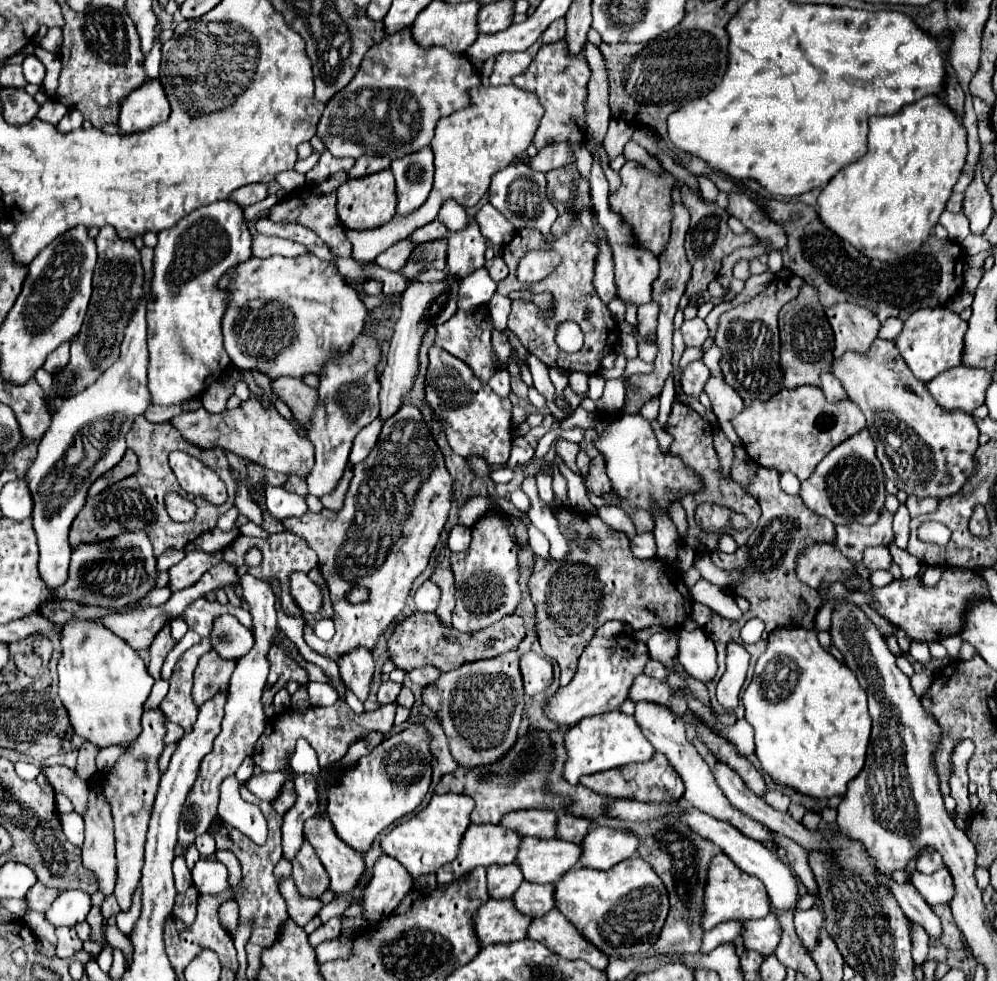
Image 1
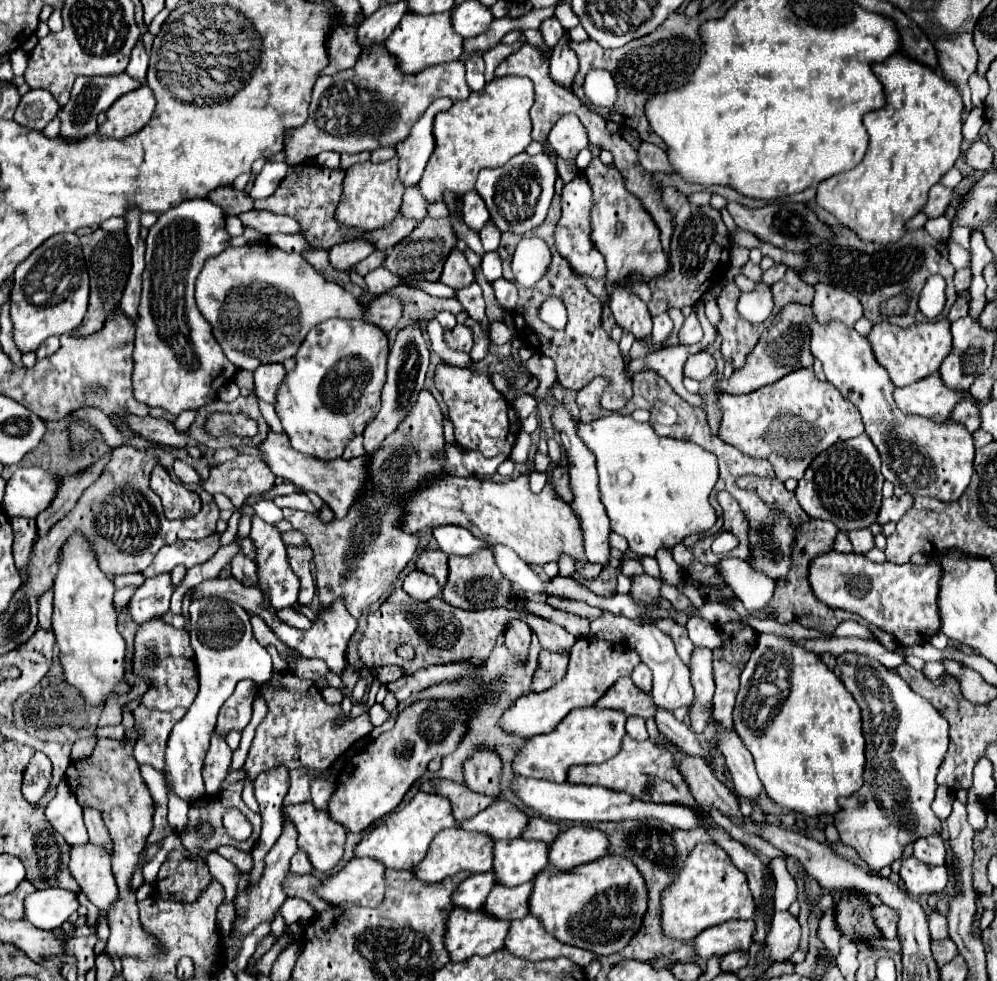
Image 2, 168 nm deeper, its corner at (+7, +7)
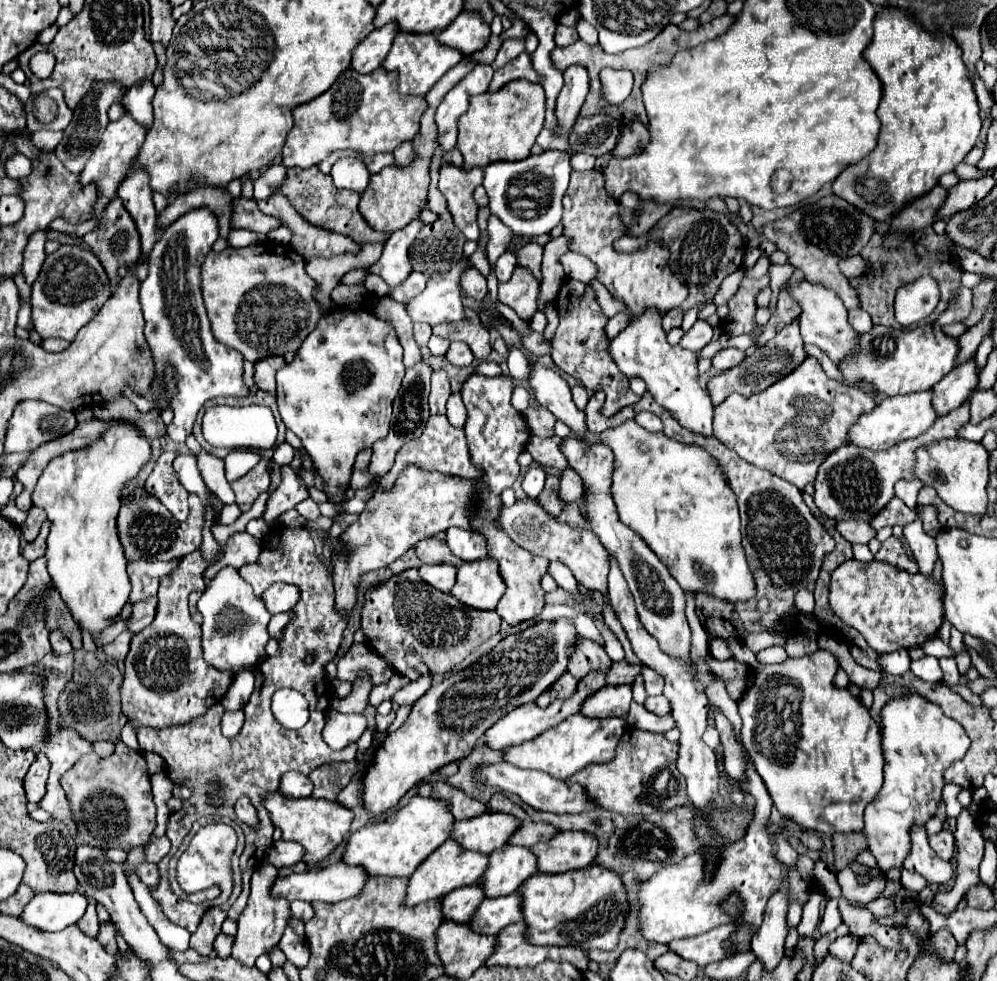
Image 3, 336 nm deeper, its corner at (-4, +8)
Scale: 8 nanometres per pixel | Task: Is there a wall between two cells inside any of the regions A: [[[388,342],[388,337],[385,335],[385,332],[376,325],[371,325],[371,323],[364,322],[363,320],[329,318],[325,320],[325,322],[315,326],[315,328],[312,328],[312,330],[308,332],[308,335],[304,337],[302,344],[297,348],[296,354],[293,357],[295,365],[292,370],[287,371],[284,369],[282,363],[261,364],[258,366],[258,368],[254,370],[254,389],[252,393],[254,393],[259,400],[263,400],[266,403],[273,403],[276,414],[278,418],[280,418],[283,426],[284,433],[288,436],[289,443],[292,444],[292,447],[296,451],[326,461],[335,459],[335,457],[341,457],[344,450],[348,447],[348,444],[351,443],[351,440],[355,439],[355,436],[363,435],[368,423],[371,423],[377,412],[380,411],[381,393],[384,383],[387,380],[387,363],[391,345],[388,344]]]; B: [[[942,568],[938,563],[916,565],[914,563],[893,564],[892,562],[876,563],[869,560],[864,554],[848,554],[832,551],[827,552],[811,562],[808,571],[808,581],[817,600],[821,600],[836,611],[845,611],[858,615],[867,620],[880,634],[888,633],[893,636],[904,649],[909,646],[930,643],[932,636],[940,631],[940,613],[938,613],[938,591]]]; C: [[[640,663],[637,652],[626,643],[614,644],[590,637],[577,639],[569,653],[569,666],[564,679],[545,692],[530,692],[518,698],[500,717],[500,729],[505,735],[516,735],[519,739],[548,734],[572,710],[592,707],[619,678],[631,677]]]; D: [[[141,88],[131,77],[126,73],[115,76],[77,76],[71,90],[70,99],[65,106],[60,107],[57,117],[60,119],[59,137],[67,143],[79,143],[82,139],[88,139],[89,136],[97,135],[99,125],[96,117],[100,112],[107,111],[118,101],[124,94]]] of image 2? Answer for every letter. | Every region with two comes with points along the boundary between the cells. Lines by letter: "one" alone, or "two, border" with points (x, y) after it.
A: two, border (286, 370), (276, 388), (273, 402)
B: one
C: one
D: one

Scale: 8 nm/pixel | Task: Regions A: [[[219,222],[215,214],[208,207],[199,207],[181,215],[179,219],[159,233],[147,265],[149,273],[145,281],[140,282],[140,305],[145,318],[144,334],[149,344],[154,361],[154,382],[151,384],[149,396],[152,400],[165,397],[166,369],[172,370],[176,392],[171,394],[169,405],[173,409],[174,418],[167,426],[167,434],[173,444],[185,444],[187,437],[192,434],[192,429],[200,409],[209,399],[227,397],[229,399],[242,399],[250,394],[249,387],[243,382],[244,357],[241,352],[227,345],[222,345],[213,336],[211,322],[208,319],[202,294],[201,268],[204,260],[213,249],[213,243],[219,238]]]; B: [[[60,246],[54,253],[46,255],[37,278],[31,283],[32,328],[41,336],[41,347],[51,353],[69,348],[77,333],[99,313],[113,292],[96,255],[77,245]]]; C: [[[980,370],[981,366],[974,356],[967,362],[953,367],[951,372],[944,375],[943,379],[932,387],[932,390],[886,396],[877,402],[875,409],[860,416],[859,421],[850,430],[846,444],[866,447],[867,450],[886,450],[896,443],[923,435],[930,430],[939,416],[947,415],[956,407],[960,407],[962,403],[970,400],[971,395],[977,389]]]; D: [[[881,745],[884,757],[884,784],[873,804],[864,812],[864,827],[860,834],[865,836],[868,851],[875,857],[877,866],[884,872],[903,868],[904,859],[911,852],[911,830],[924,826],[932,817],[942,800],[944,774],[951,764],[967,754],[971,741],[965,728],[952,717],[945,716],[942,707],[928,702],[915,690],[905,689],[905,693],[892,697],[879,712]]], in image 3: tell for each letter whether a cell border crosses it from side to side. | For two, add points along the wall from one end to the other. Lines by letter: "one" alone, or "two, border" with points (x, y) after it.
A: one
B: two, border (42, 340), (51, 336), (59, 336), (69, 342)
C: two, border (932, 389), (931, 405), (939, 415)
D: one

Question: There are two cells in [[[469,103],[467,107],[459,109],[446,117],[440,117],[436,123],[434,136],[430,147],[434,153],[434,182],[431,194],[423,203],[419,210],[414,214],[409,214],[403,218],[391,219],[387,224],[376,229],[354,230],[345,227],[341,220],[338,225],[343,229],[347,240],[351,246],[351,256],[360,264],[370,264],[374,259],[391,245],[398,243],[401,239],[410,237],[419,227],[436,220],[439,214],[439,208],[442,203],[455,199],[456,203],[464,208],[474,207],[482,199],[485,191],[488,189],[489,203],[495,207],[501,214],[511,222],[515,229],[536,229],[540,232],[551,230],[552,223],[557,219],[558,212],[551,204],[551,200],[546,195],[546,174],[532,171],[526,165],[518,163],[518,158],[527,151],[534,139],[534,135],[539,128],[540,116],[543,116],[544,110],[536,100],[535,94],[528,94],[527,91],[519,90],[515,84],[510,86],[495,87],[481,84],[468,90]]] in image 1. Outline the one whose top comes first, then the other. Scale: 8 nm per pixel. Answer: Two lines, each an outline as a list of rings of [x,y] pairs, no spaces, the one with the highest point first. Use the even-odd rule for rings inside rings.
[[[481,84],[468,90],[469,103],[436,123],[430,147],[434,153],[434,182],[431,194],[414,214],[403,218],[391,219],[376,229],[354,230],[345,227],[341,220],[338,225],[343,229],[351,246],[351,256],[360,264],[370,264],[391,245],[410,237],[419,227],[436,220],[442,203],[455,199],[464,208],[474,207],[489,188],[492,177],[502,171],[527,151],[539,128],[540,116],[544,110],[536,100],[535,94],[519,90],[515,84],[495,87]]]
[[[512,162],[502,171],[497,171],[488,188],[489,203],[511,222],[515,229],[536,229],[540,232],[551,230],[558,212],[546,195],[546,174],[532,171],[526,165]]]

